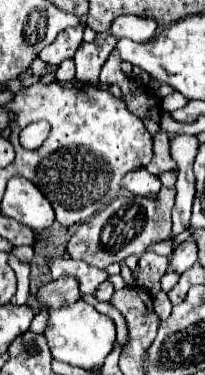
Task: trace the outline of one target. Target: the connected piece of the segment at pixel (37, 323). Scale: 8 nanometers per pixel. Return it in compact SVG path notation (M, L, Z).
M43 309L40 313L38 313L34 317L29 327L29 330L37 334L44 333L45 328L47 326L47 321L48 321L48 310Z

